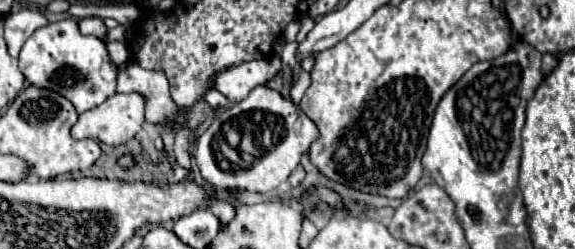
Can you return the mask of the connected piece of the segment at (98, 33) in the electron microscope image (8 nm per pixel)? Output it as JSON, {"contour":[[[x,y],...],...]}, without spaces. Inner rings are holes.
{"contour":[[[89,17],[89,19],[81,19],[79,21],[79,29],[83,35],[93,35],[101,41],[105,41],[105,36],[107,35],[107,27],[103,23],[103,19],[99,17]]]}

